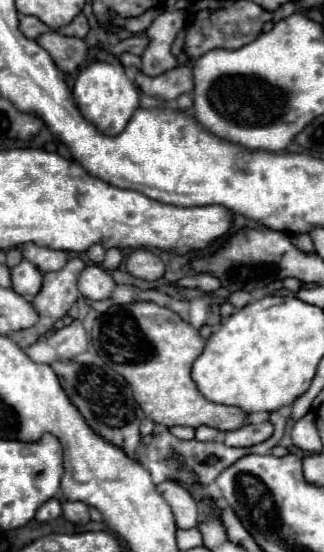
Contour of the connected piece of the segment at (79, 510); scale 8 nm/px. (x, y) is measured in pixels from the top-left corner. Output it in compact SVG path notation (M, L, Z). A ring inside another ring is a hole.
M65 501L63 503L63 517L73 521L73 523L87 523L89 521L89 509L85 503Z

